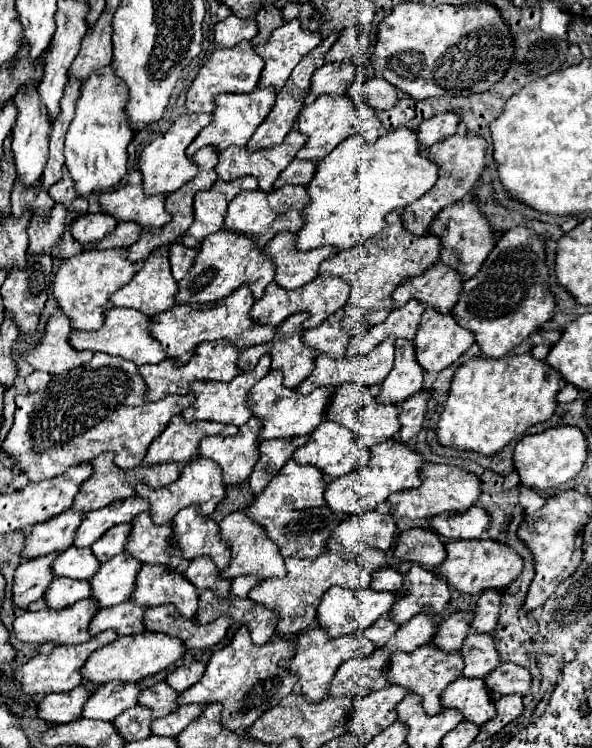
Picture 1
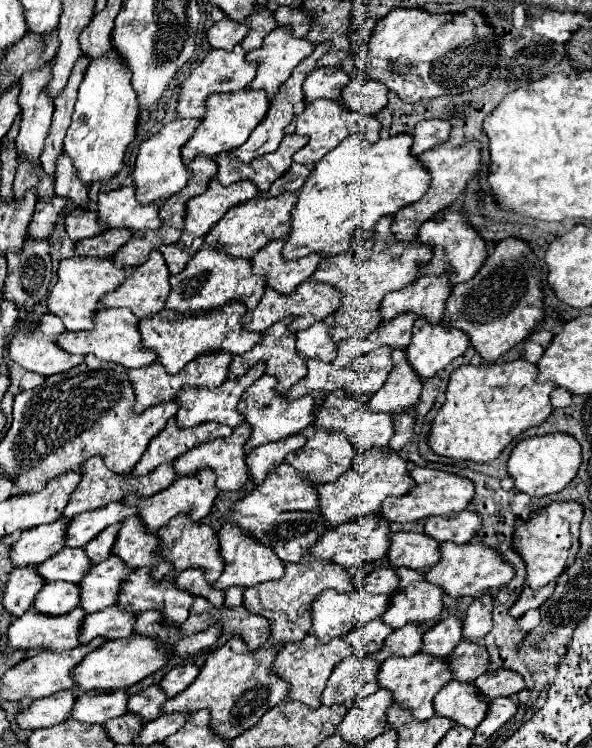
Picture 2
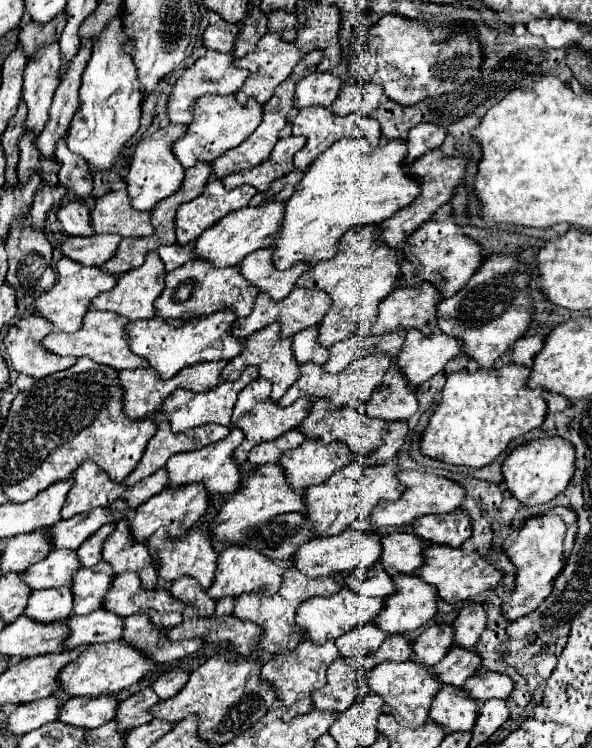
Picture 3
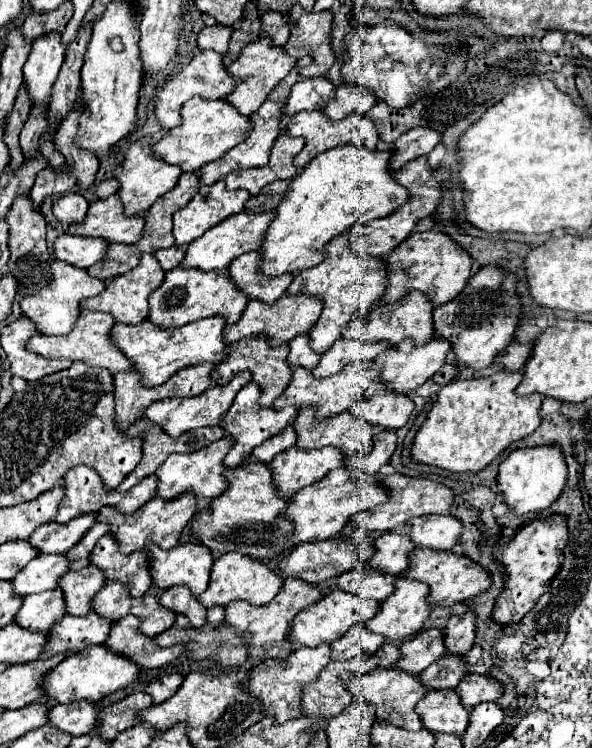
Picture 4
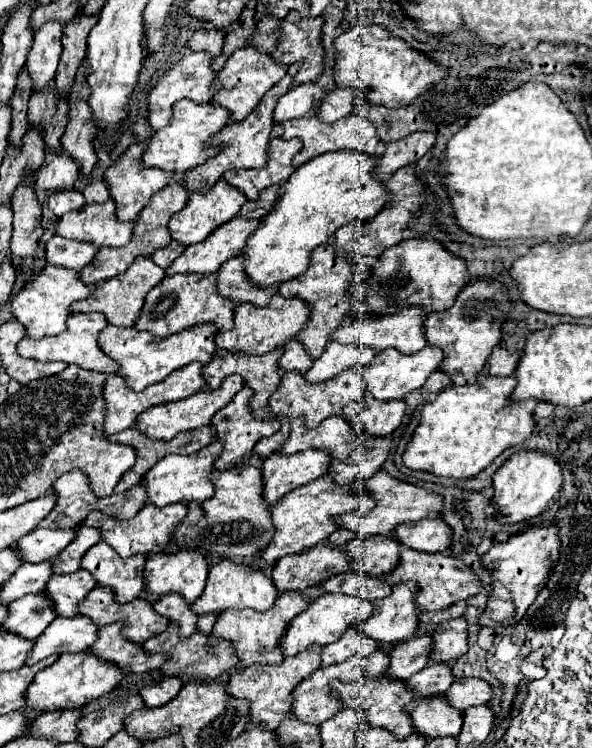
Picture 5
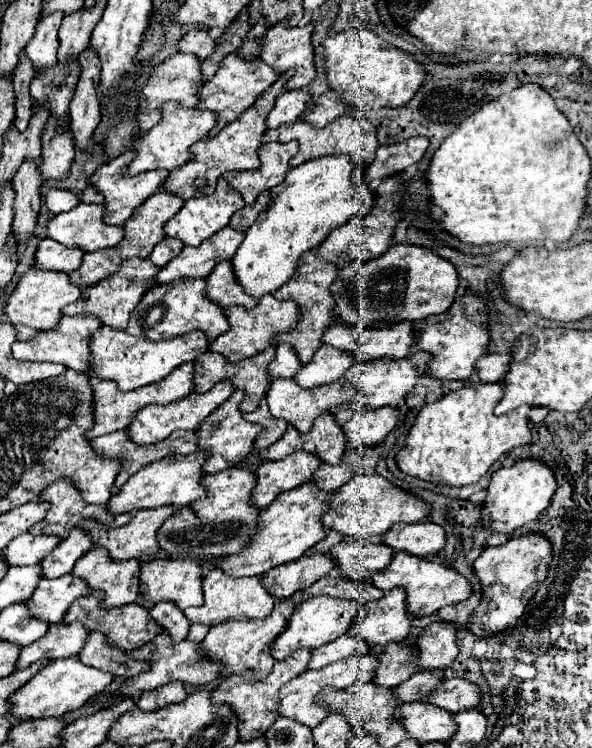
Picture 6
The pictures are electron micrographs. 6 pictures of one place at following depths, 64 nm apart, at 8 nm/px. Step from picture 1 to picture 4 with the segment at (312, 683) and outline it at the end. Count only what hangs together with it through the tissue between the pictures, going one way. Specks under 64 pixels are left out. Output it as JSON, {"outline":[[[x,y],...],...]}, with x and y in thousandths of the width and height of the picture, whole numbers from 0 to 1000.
{"outline":[[[541,861],[534,866],[503,866],[483,882],[446,882],[422,896],[419,925],[436,930],[446,941],[446,955],[466,960],[470,968],[510,957],[510,922],[517,914],[534,909],[541,898],[557,885],[557,861]]]}

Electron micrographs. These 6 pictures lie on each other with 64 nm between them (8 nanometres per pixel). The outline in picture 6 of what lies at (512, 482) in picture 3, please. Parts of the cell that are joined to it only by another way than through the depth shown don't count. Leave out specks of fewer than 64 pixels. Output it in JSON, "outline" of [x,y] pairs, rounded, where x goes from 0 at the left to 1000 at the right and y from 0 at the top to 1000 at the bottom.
{"outline":[[[885,612],[872,615],[858,626],[845,626],[831,634],[828,650],[824,650],[824,663],[818,668],[814,679],[814,701],[821,706],[831,706],[834,711],[861,714],[885,701],[899,698],[909,693],[909,687],[926,679],[932,660],[939,658],[939,639],[932,626],[919,620],[916,615],[905,612]]]}

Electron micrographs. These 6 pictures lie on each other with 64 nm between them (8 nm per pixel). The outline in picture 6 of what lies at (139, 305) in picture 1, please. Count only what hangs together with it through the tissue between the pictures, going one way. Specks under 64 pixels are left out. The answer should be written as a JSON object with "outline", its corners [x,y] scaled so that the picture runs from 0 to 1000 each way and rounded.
{"outline":[[[220,345],[220,348],[209,348],[206,358],[176,372],[172,377],[152,382],[152,385],[142,385],[135,401],[115,406],[108,412],[108,420],[111,422],[125,422],[125,420],[159,420],[172,428],[172,433],[182,433],[196,441],[213,441],[216,436],[216,428],[220,428],[220,420],[226,417],[230,406],[240,401],[240,396],[250,390],[250,374],[257,374],[257,369],[264,369],[267,358],[250,348],[250,345]]]}

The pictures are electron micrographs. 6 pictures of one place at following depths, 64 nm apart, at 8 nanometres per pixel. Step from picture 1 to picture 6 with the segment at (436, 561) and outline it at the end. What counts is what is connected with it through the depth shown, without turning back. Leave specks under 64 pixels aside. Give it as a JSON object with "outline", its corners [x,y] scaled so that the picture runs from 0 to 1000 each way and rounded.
{"outline":[[[574,725],[557,735],[561,746],[571,749],[574,765],[595,775],[625,775],[635,765],[645,765],[662,751],[662,733],[639,725]]]}

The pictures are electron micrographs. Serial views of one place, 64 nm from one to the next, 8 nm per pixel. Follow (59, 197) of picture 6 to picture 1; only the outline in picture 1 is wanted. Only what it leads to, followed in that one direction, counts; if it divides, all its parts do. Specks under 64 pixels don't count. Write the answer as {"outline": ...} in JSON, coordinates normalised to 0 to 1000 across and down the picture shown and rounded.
{"outline":[[[142,286],[135,291],[125,291],[122,297],[122,316],[132,318],[139,326],[159,326],[169,324],[176,316],[182,316],[196,305],[196,291],[182,286]]]}

